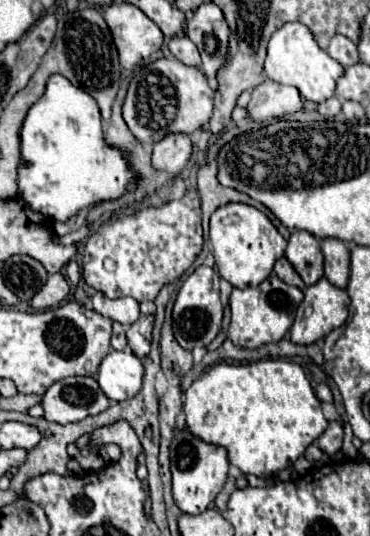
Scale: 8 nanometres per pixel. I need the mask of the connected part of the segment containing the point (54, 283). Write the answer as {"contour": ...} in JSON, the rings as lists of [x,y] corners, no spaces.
{"contour":[[[50,274],[48,282],[44,284],[44,288],[30,300],[30,306],[34,310],[44,310],[44,308],[56,308],[70,292],[68,280],[64,278],[64,274]]]}

